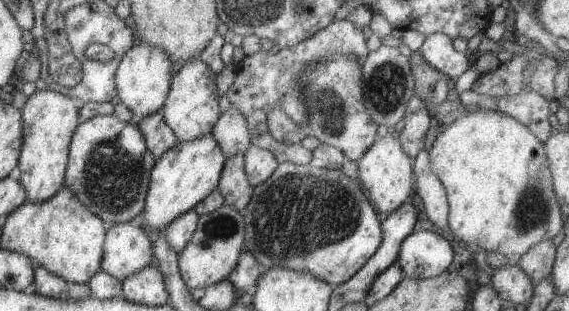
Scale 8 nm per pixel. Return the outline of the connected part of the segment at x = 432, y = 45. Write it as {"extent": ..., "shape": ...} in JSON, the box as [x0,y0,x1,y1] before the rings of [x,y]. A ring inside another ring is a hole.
{"extent":[419,34,470,81],"shape":[[[429,34],[419,50],[431,67],[454,81],[470,67],[469,57],[465,56],[465,52],[455,50],[453,41],[447,34]]]}

